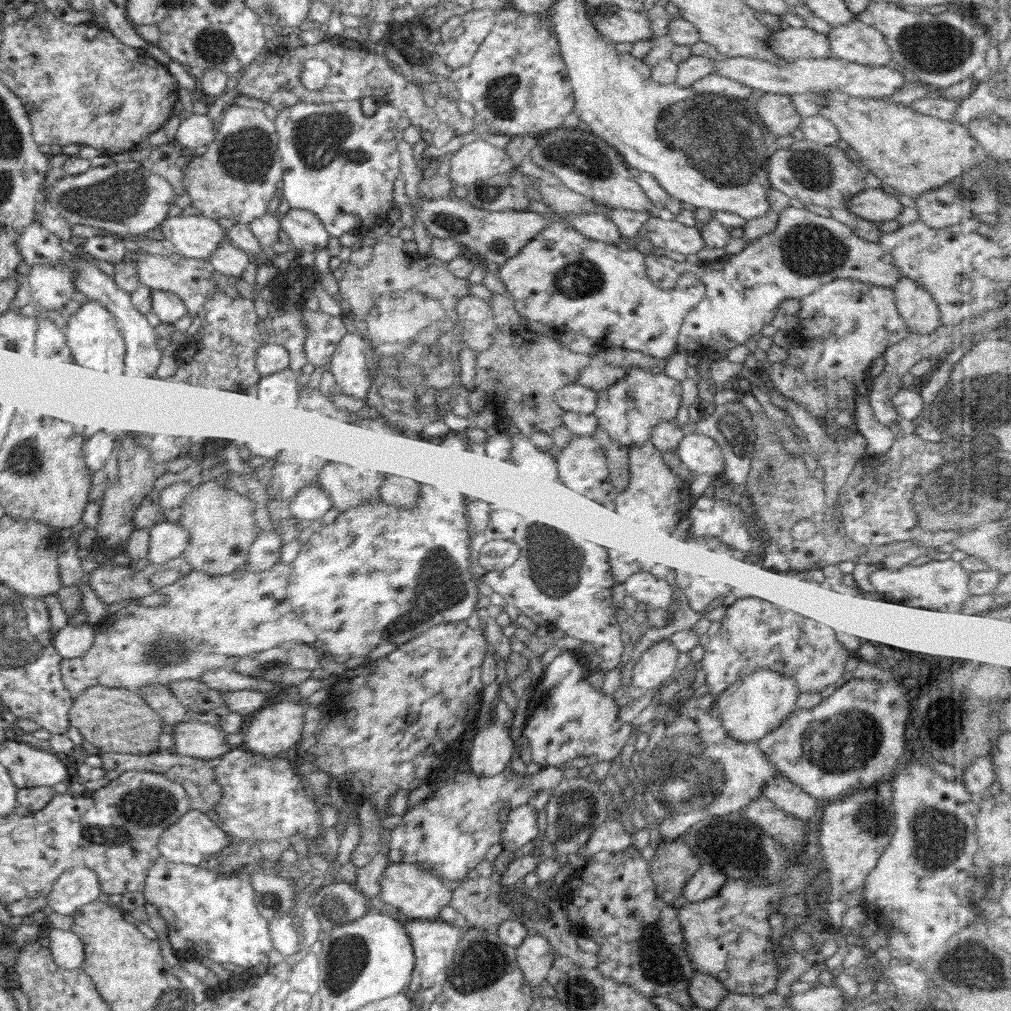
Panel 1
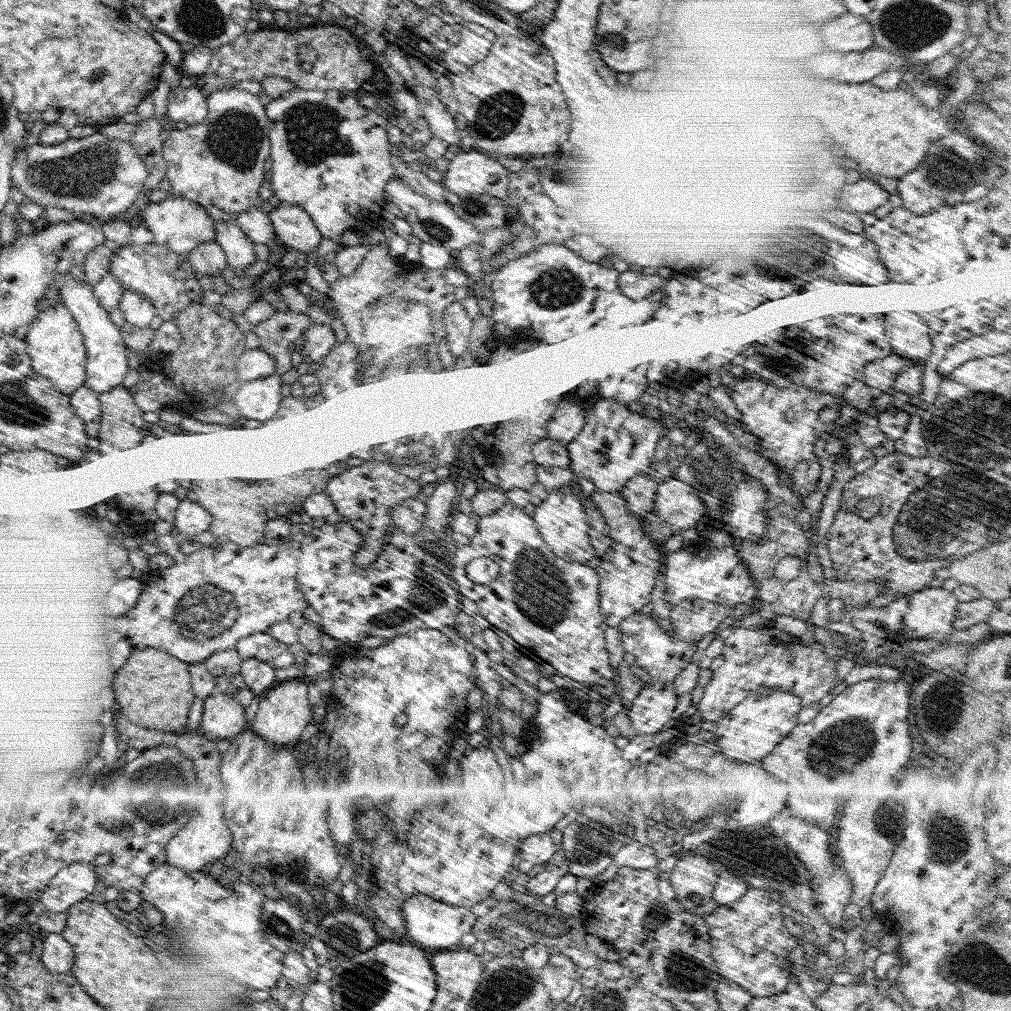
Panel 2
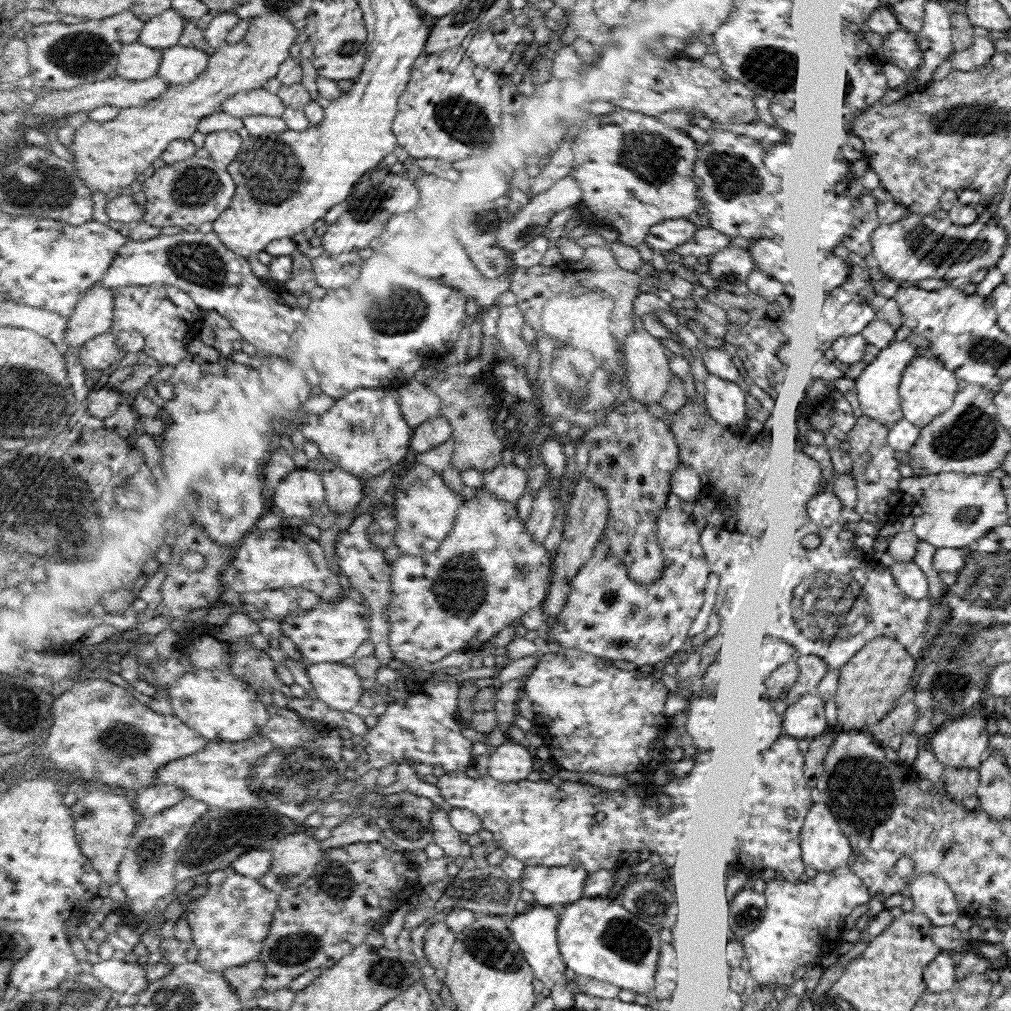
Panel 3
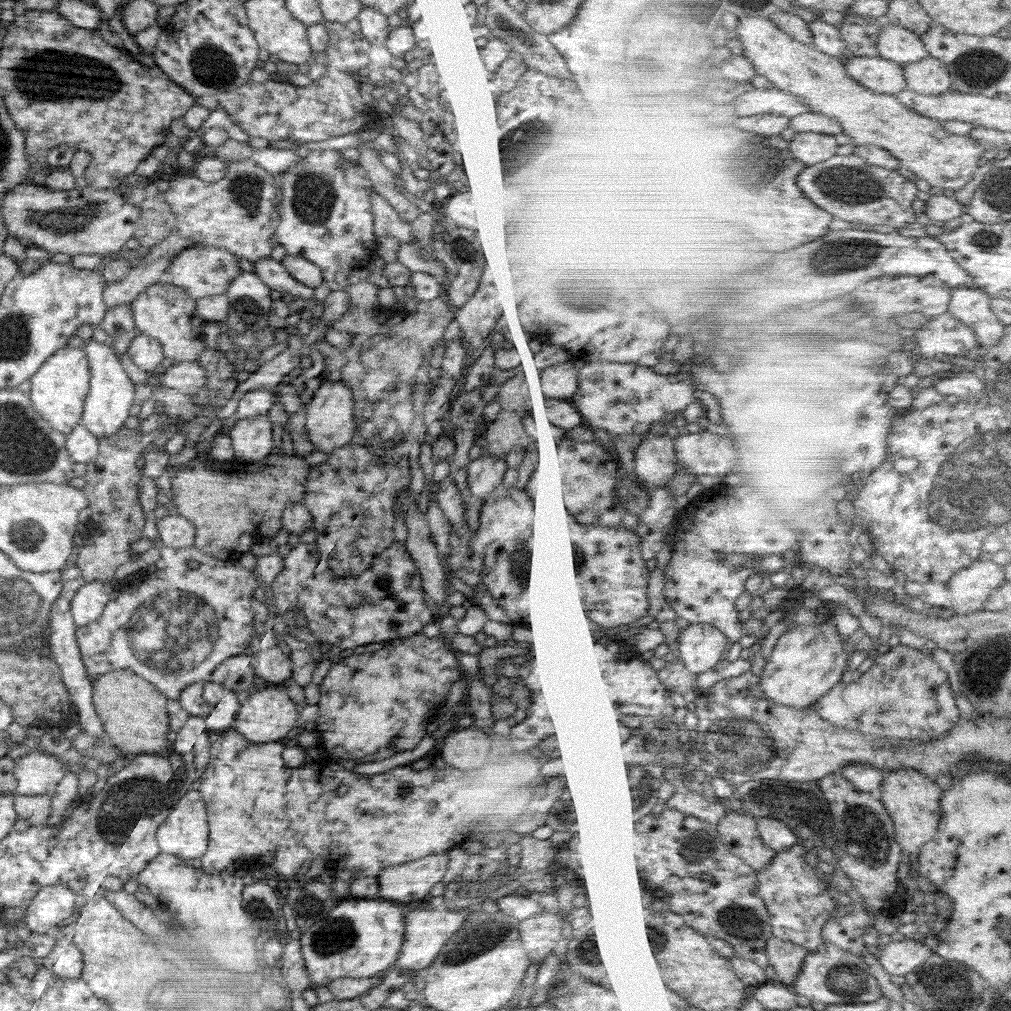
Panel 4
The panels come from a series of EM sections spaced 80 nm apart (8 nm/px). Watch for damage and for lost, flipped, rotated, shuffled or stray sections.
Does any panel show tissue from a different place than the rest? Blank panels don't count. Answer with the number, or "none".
none

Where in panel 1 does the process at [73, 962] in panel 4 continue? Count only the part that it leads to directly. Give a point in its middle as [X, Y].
[67, 949]

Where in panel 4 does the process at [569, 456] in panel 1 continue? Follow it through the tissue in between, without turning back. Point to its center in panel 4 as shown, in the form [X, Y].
[583, 478]

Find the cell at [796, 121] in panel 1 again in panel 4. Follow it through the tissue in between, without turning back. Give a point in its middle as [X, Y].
[811, 148]

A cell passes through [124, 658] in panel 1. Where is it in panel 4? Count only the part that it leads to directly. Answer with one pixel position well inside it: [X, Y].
[104, 646]

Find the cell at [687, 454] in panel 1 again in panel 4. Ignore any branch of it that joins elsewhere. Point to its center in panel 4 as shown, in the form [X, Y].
[705, 454]

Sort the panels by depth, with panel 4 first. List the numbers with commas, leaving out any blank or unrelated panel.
4, 3, 2, 1

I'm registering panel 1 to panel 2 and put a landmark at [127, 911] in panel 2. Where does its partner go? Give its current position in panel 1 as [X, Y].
[136, 908]

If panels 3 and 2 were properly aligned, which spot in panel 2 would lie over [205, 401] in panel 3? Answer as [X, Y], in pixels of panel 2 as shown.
[789, 420]

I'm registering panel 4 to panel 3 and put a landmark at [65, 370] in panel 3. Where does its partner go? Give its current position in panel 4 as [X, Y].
[988, 351]

